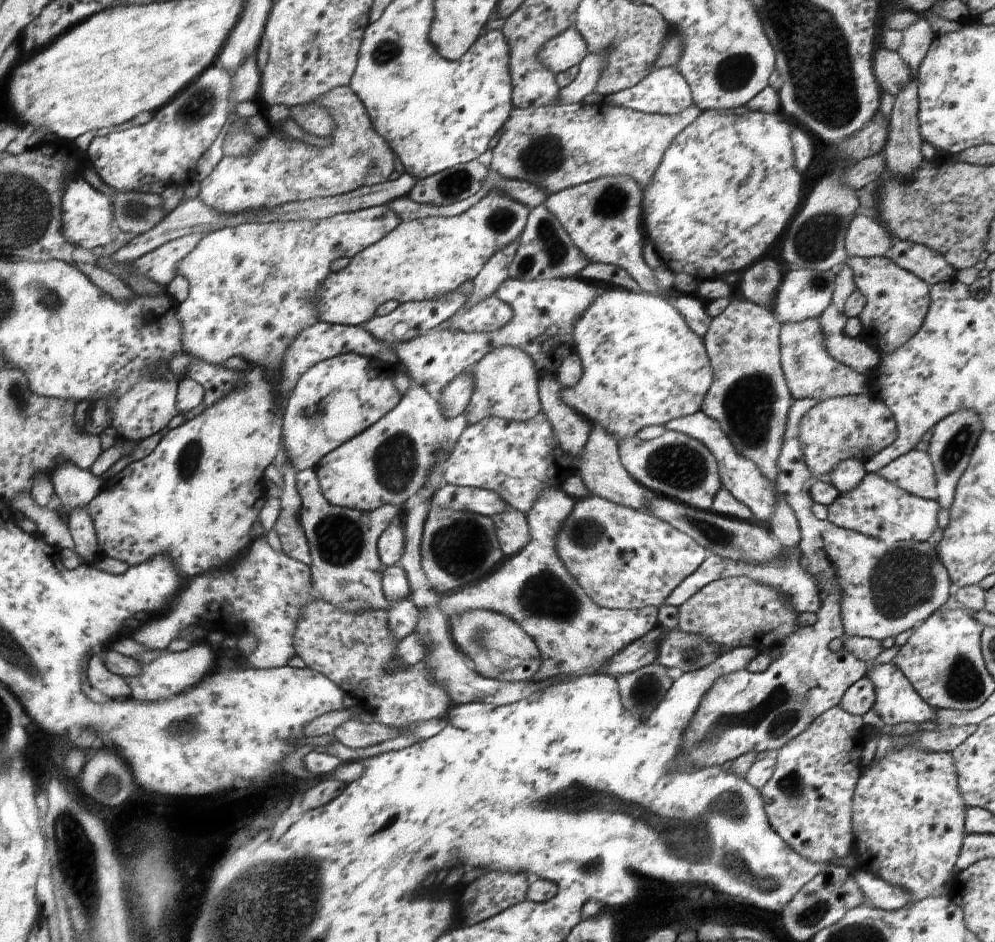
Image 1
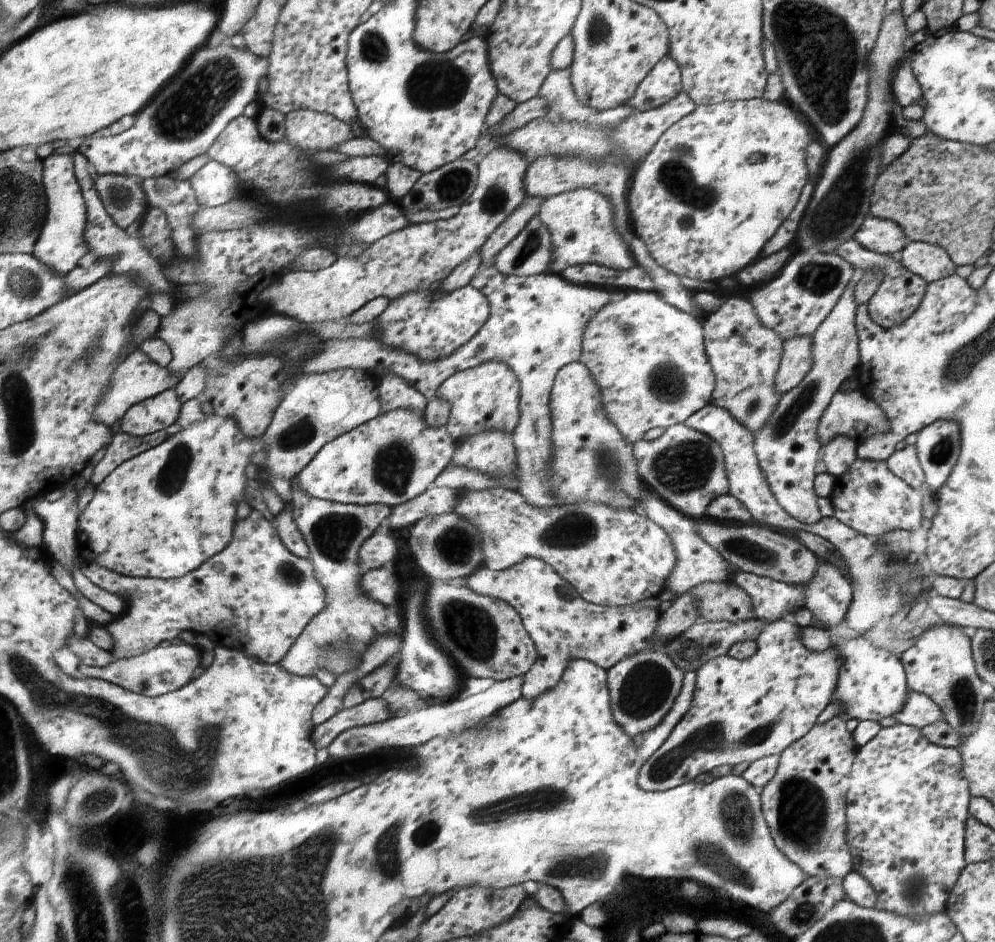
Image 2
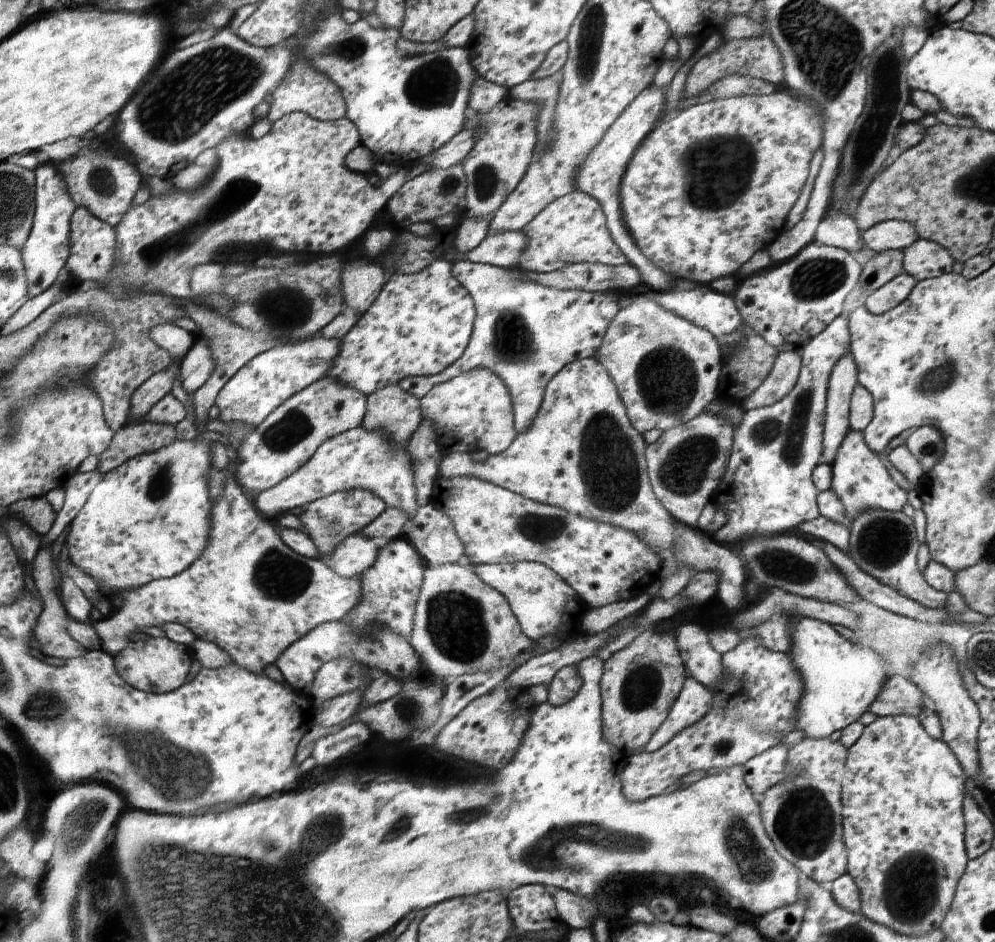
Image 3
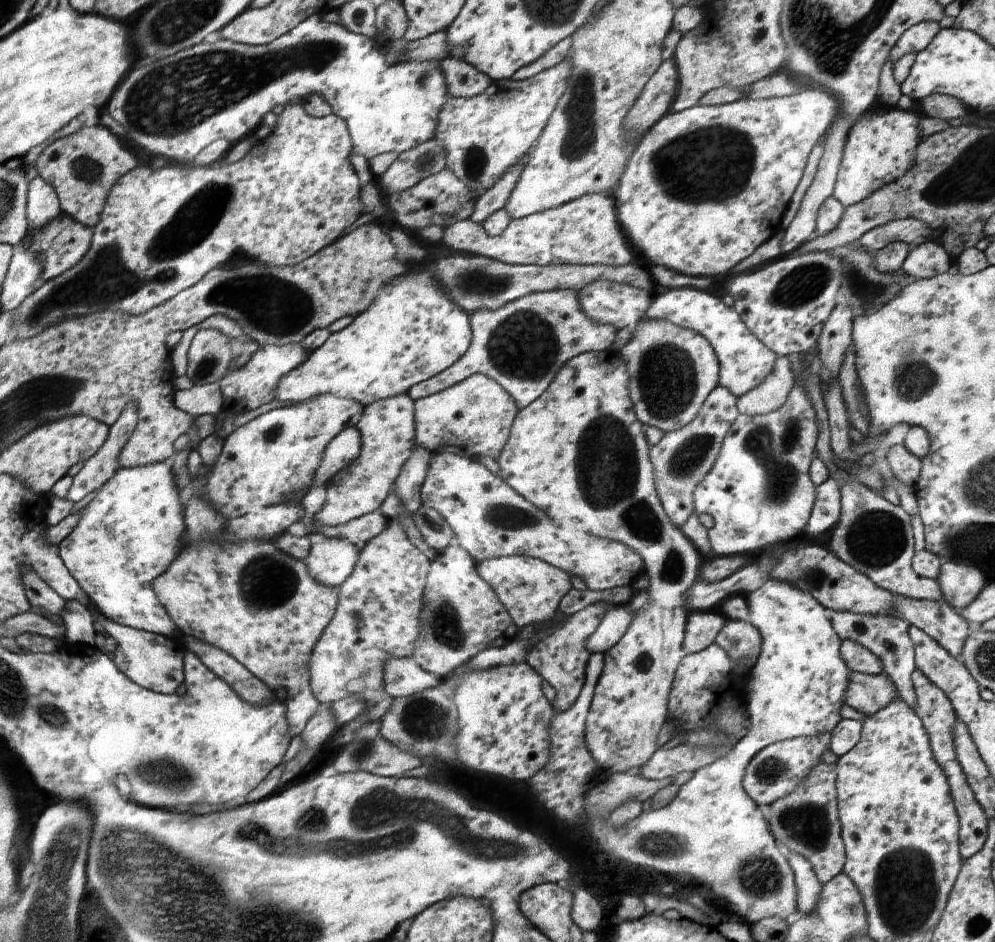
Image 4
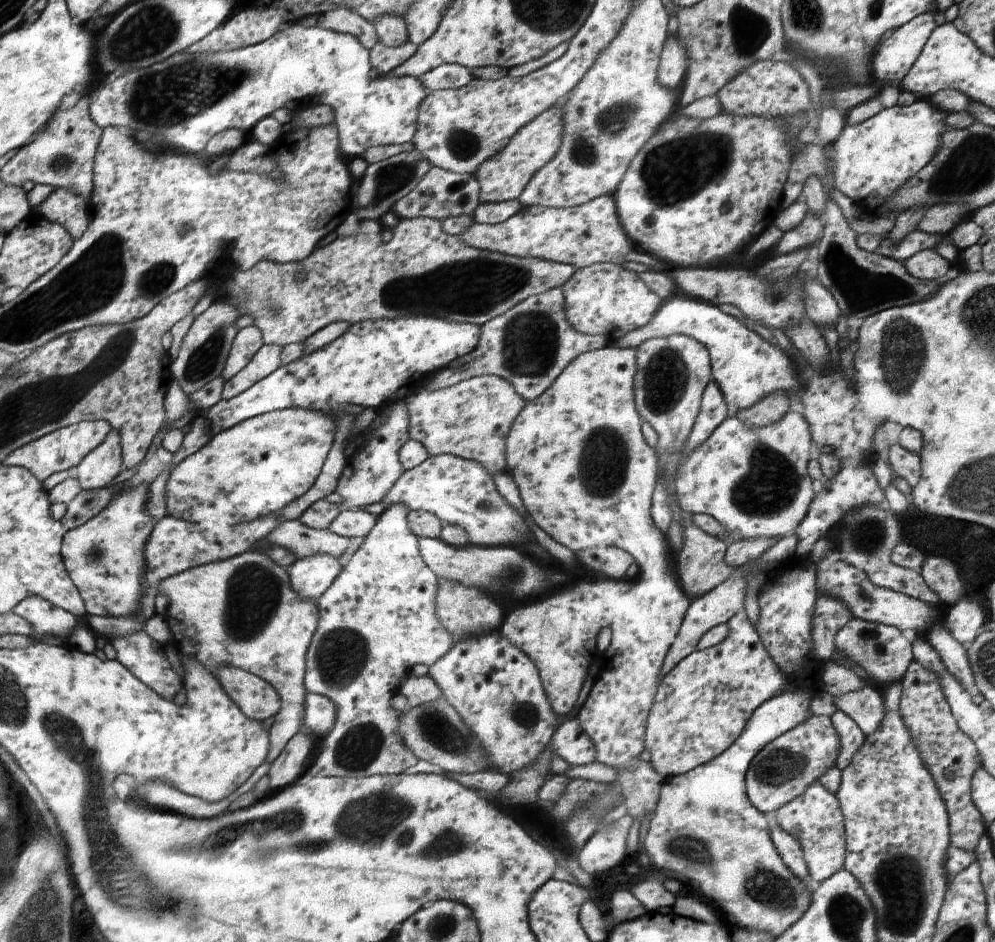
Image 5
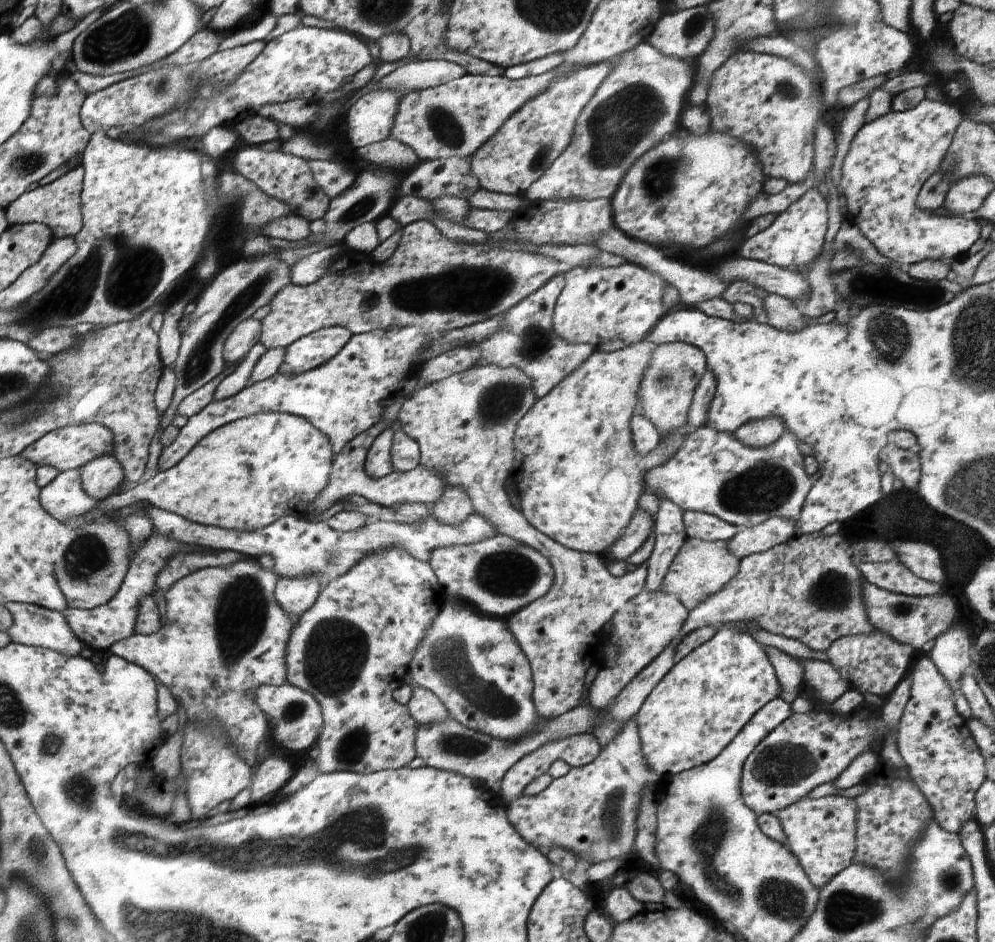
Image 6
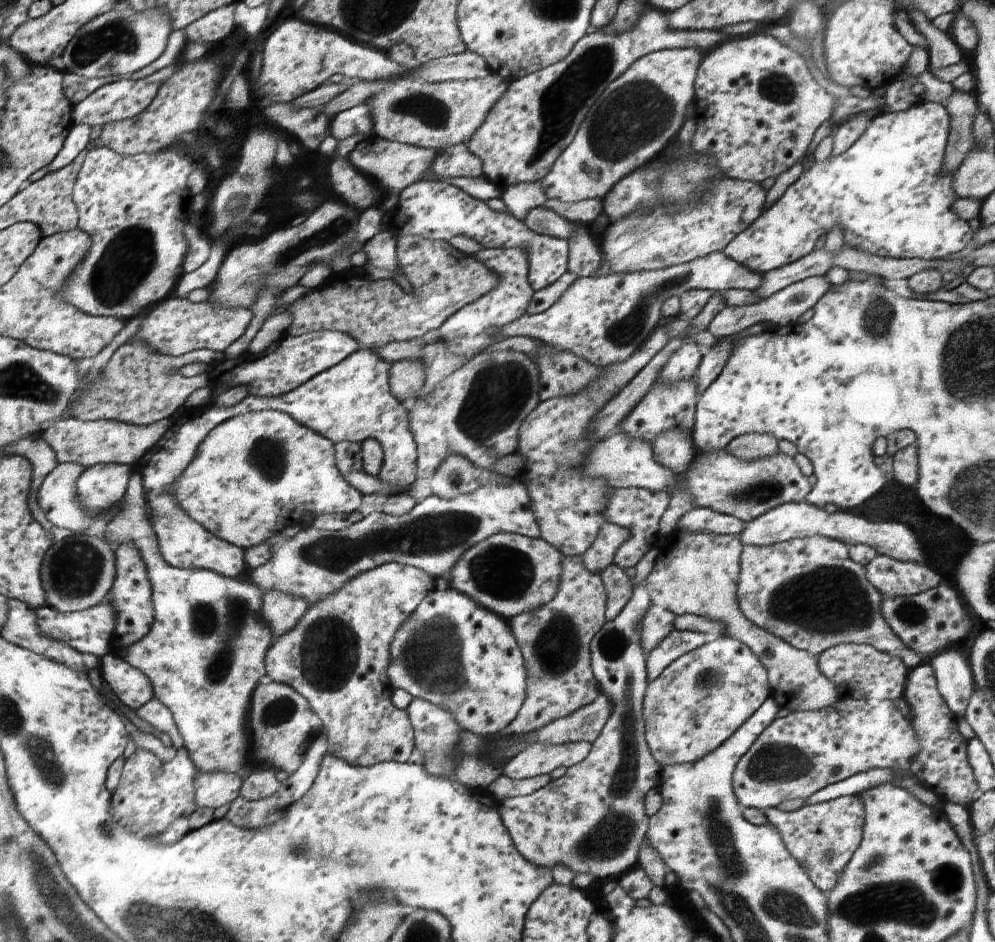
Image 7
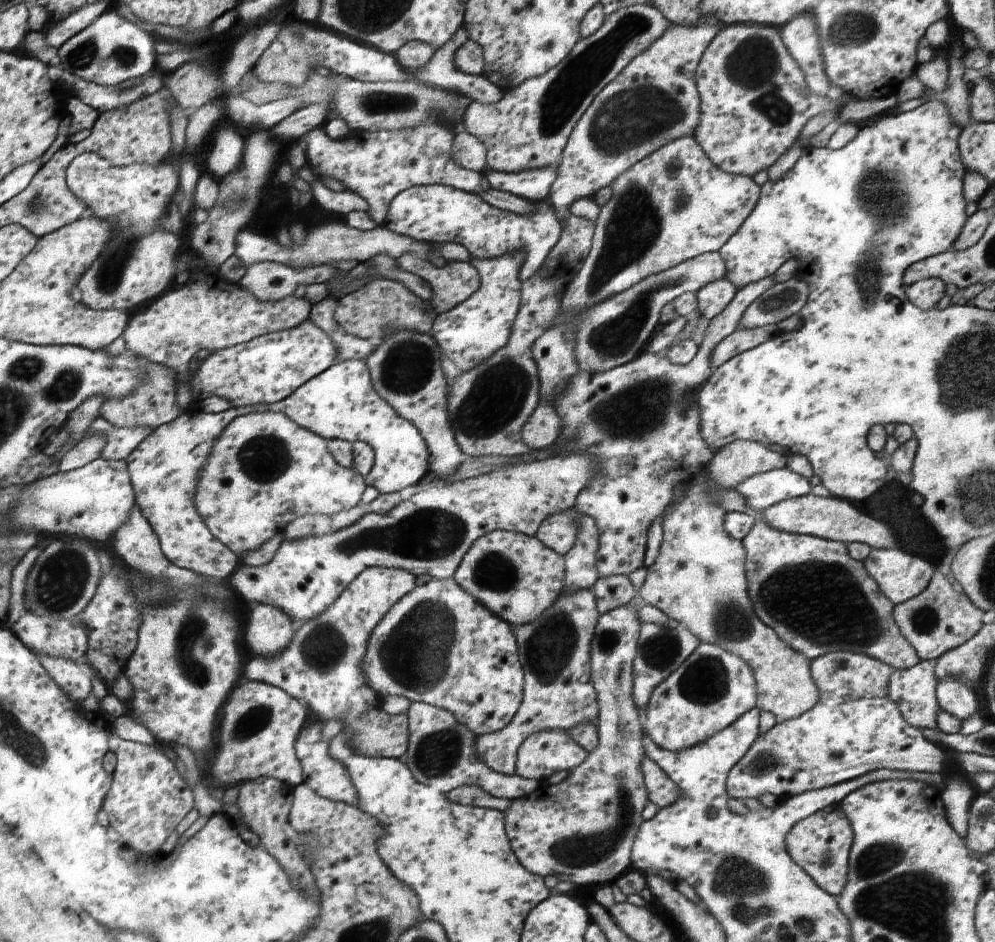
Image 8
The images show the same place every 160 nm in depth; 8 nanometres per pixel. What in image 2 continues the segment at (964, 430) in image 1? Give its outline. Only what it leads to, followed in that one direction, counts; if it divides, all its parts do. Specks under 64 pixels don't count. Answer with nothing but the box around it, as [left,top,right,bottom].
[911,420,961,494]

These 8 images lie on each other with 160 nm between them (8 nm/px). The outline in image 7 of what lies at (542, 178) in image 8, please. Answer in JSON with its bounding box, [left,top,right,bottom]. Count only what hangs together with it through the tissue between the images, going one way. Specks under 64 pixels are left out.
[501,181,548,221]

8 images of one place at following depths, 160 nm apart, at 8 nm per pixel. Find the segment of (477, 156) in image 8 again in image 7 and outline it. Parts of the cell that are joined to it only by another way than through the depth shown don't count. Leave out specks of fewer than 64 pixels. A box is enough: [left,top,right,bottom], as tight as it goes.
[433,143,483,180]

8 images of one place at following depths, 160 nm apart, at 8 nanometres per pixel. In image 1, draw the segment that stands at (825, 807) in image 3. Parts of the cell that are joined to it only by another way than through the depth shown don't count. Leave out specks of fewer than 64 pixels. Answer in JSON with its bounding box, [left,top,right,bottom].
[759,704,866,863]

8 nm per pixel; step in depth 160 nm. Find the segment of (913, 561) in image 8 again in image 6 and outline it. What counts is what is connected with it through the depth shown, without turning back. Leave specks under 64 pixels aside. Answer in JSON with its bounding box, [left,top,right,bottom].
[856,559,942,597]

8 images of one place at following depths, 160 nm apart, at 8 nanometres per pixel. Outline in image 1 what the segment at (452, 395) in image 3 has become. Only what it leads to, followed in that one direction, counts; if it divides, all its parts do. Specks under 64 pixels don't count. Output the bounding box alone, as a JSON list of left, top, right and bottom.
[465,347,541,426]

